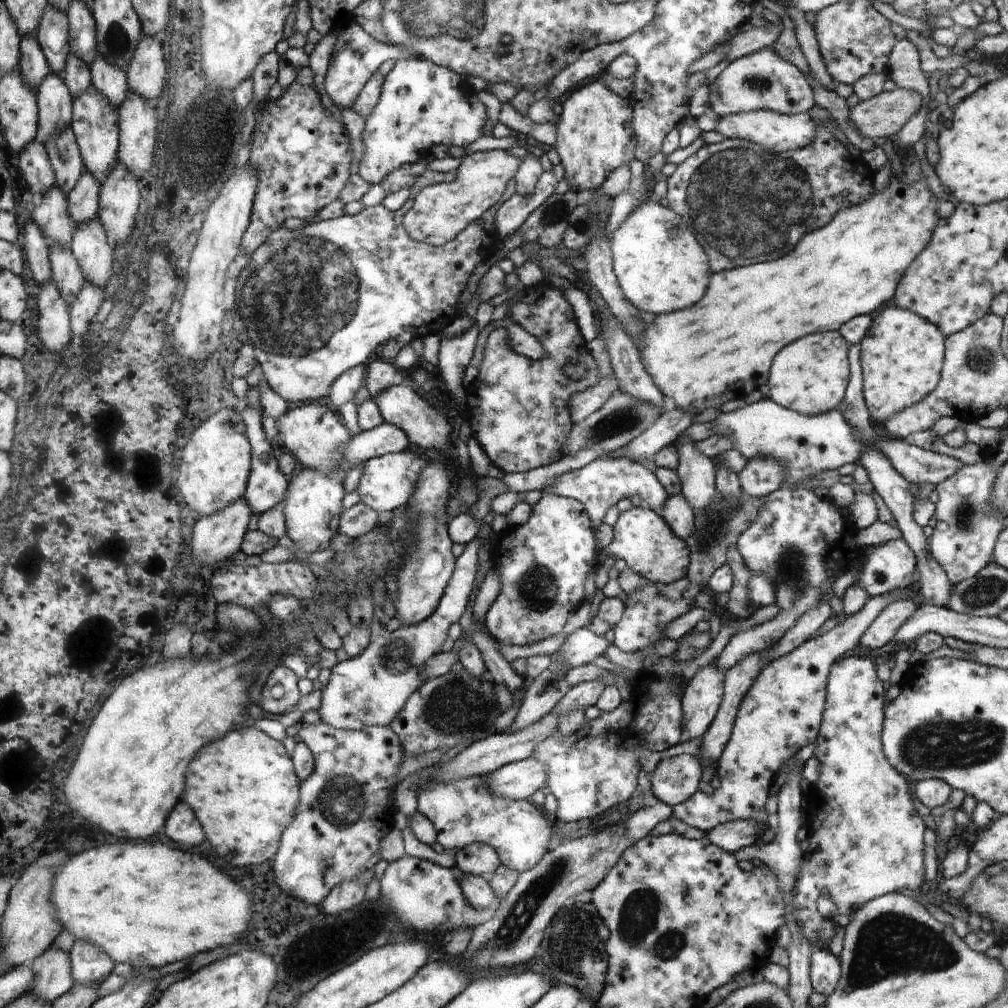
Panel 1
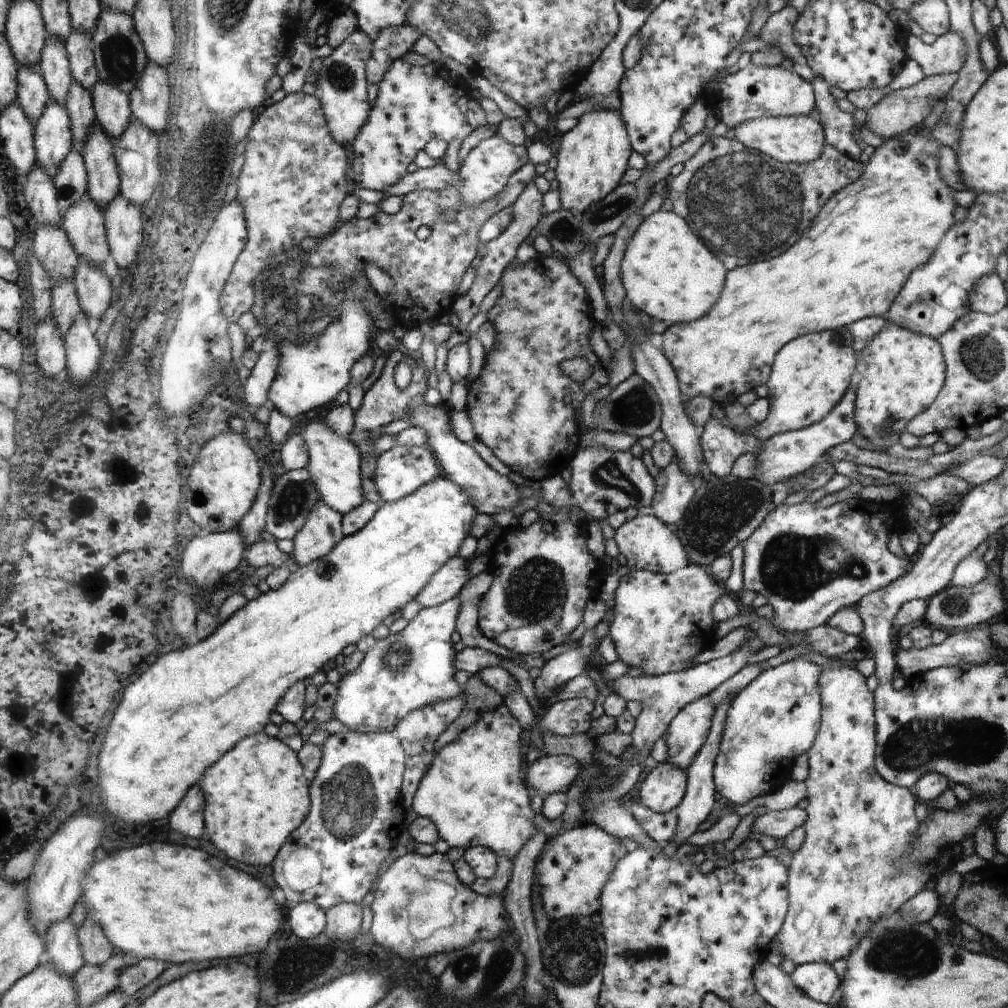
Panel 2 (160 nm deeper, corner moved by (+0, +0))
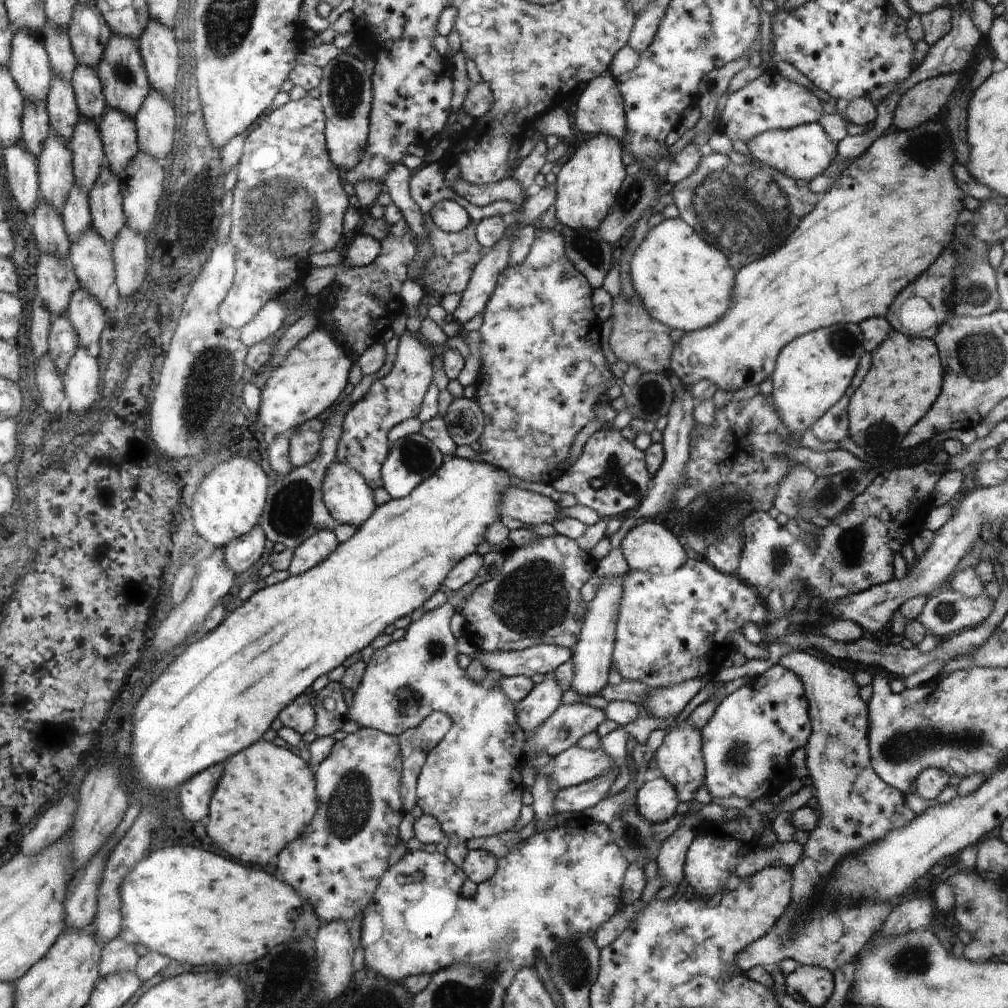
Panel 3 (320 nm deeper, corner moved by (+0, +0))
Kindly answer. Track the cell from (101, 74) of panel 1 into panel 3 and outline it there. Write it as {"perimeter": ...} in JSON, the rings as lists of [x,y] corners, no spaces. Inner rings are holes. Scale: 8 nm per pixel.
{"perimeter":[[[107,106],[105,116],[98,123],[98,131],[104,142],[106,167],[116,176],[124,173],[140,150],[136,121]]]}

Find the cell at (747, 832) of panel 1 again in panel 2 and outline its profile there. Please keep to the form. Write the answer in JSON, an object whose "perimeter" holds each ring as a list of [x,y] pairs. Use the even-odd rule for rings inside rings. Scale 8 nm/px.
{"perimeter":[[[797,805],[783,811],[767,811],[752,823],[750,837],[755,838],[756,832],[763,832],[782,840],[789,832],[802,827],[806,819],[806,810]]]}

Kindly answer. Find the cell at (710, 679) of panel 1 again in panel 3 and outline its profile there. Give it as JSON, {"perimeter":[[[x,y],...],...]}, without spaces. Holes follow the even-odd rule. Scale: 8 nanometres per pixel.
{"perimeter":[[[684,725],[671,728],[664,737],[663,745],[655,752],[658,764],[657,774],[663,776],[676,791],[681,806],[684,809],[695,800],[697,792],[702,788],[702,761],[704,749],[702,748],[702,735],[698,729]]]}

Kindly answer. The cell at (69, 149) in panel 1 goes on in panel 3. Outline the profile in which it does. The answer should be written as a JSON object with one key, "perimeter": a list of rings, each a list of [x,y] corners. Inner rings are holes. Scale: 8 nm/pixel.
{"perimeter":[[[75,180],[73,190],[61,210],[61,219],[71,243],[79,241],[81,236],[91,229],[92,215],[87,196]]]}

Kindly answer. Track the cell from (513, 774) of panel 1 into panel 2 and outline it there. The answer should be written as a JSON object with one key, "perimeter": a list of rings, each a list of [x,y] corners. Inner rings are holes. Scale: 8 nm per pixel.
{"perimeter":[[[542,754],[533,764],[527,764],[526,776],[540,795],[566,793],[578,776],[579,766],[573,756]]]}

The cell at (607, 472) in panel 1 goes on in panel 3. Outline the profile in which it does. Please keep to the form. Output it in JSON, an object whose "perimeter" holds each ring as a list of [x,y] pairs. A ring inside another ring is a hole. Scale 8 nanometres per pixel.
{"perimeter":[[[606,424],[587,439],[574,466],[552,486],[558,492],[570,492],[578,504],[592,508],[600,518],[609,520],[632,510],[646,496],[648,482],[650,474],[646,472],[644,451],[628,442],[616,427]]]}

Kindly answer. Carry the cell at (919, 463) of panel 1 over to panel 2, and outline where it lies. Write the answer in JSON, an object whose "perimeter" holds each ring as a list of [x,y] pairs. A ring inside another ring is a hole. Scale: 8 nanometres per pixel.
{"perimeter":[[[980,455],[960,465],[960,468],[946,471],[946,473],[959,476],[975,486],[999,475],[1004,465],[1005,459],[994,455]]]}

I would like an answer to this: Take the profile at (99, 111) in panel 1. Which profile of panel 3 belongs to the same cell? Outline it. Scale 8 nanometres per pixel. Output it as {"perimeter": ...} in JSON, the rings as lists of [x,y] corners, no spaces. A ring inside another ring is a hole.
{"perimeter":[[[103,166],[101,176],[87,197],[92,215],[92,228],[107,243],[112,242],[128,226],[118,176]]]}

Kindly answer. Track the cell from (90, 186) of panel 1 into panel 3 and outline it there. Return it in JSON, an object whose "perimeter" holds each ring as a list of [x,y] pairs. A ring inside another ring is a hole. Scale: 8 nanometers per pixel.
{"perimeter":[[[92,228],[81,236],[79,241],[71,243],[69,258],[77,275],[79,288],[85,290],[93,301],[96,301],[102,308],[102,300],[106,298],[108,288],[114,284],[114,264],[108,243]]]}

